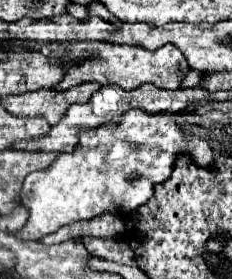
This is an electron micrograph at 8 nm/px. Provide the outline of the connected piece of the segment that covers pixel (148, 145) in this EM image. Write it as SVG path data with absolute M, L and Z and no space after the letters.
M130 109L128 113L122 115L120 123L100 125L96 129L80 131L78 145L74 147L72 153L58 153L58 157L46 169L34 171L24 179L20 203L28 207L30 219L26 227L16 235L24 239L40 239L48 233L58 231L62 225L68 225L80 219L92 219L102 213L114 213L114 215L122 215L122 211L132 213L152 197L156 183L164 183L172 175L174 161L180 155L190 157L196 165L202 165L204 169L216 171L214 151L208 145L208 141L204 137L184 133L184 129L180 129L172 117L174 117L172 113L150 115L150 113L144 113L142 109Z

